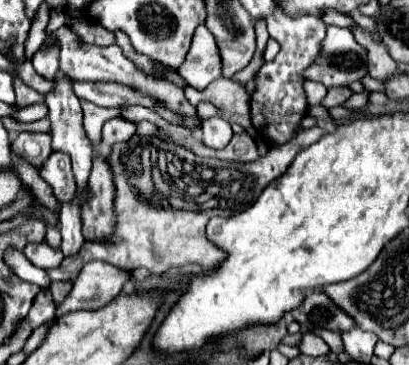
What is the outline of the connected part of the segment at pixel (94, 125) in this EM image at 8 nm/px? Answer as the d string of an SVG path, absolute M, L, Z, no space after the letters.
M80 99L80 106L83 109L83 127L87 133L87 139L91 141L91 145L99 145L103 123L109 117L121 116L121 108L99 107L99 105L84 99Z

